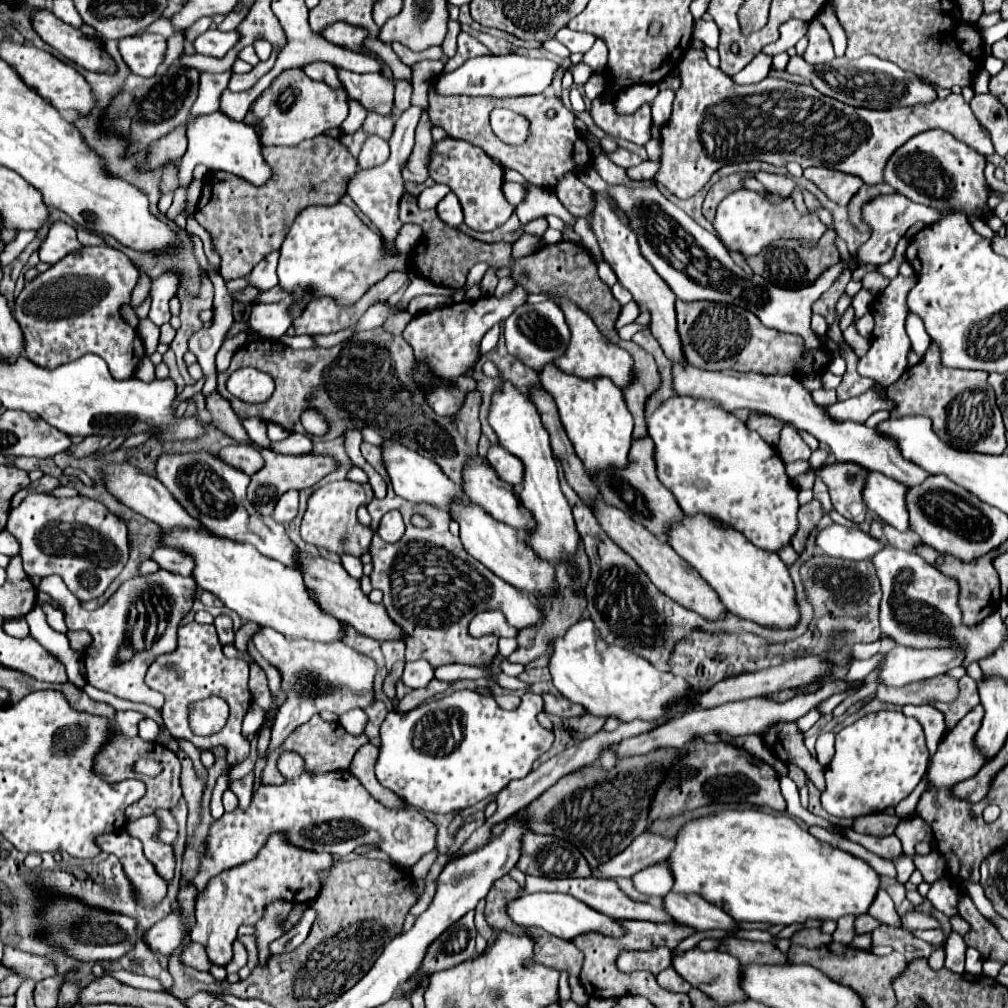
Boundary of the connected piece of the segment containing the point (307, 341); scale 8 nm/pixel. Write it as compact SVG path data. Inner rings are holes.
M285 334L280 338L280 342L290 346L293 349L316 348L313 338L309 335L287 336L287 334Z

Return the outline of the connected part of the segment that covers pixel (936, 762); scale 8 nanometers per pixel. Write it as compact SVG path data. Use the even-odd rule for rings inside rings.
M975 706L969 714L965 714L963 720L959 720L959 724L945 736L945 740L939 744L935 756L931 758L931 768L929 768L929 784L931 786L953 786L957 782L963 782L971 776L975 776L985 760L985 754L975 746L975 734L981 728L981 720L983 720L983 710L981 706Z

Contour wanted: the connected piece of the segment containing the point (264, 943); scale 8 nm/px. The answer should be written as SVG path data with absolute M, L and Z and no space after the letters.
M273 902L265 910L265 916L257 922L257 952L259 952L259 962L257 966L265 966L267 958L271 956L269 944L285 934L285 920L289 916L291 904L287 902Z

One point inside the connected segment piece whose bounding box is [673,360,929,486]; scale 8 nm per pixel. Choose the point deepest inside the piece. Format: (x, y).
(783, 397)

